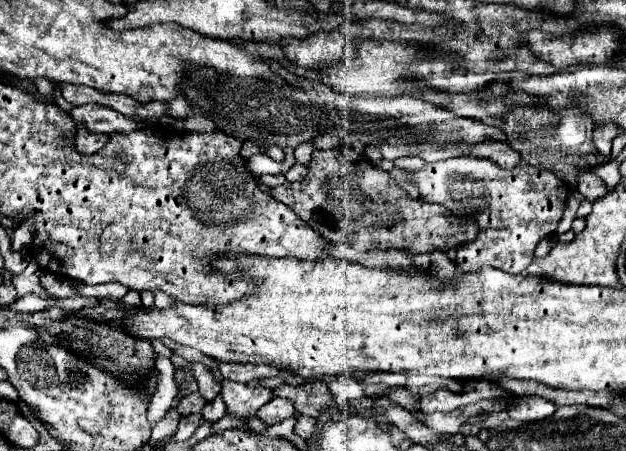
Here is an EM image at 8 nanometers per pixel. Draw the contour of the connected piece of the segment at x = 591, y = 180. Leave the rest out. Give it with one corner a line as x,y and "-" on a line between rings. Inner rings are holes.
584,172
584,176
580,176
580,184
576,184
576,190
592,202
606,196
606,192
608,192
606,184
594,172

